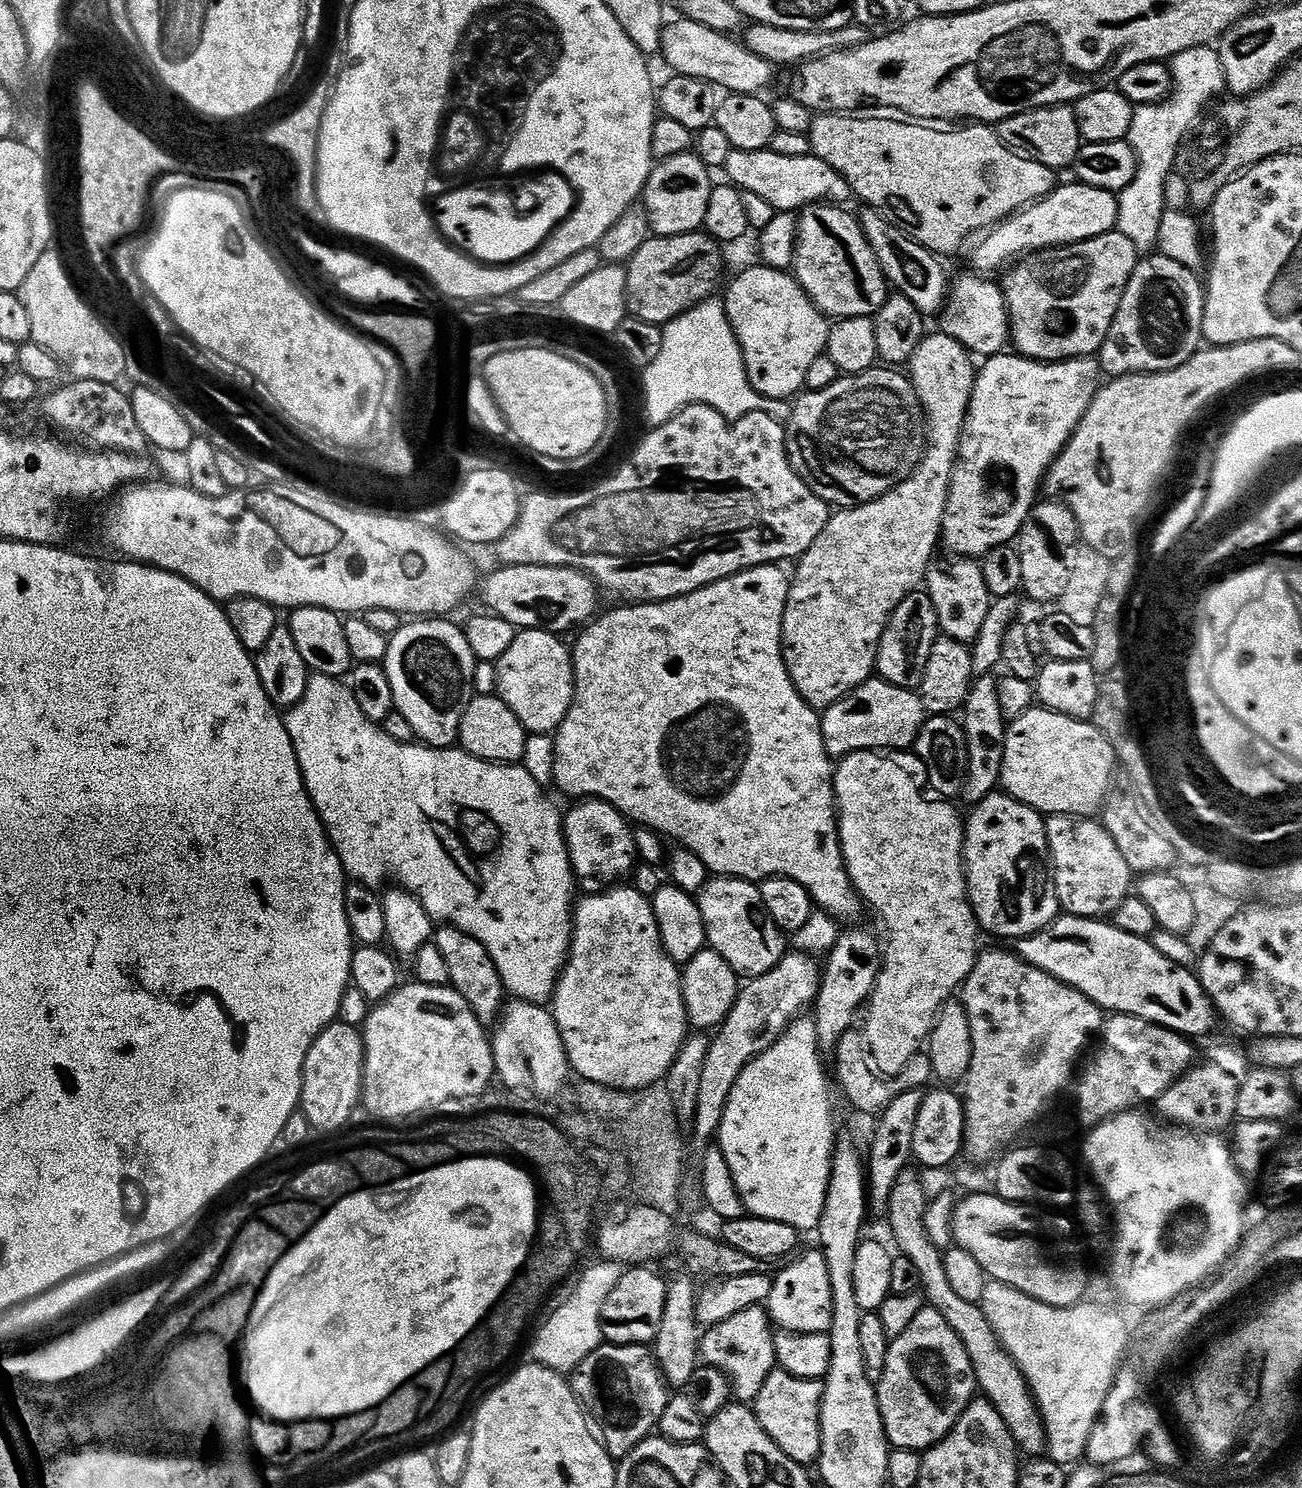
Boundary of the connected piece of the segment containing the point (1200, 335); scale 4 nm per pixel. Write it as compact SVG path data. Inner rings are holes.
M1156 254L1156 255L1153 255L1153 256L1152 256L1152 257L1151 257L1151 259L1152 259L1152 258L1153 258L1153 260L1152 260L1152 268L1153 268L1153 270L1154 270L1154 271L1156 271L1156 272L1160 272L1160 276L1161 276L1161 278L1162 278L1162 279L1164 279L1164 280L1172 280L1172 284L1168 284L1168 285L1166 285L1166 286L1165 286L1165 288L1160 288L1160 289L1156 289L1156 288L1152 288L1152 289L1150 289L1150 290L1149 290L1149 292L1148 292L1148 284L1147 284L1147 282L1146 282L1146 281L1144 281L1144 280L1140 280L1140 279L1137 279L1137 280L1136 280L1136 281L1135 281L1135 282L1132 282L1132 283L1129 283L1129 285L1128 285L1128 287L1127 287L1127 288L1125 288L1125 290L1124 290L1124 300L1123 300L1123 302L1122 302L1122 303L1120 303L1120 309L1119 309L1119 310L1118 310L1118 314L1117 314L1117 315L1116 315L1116 317L1115 317L1115 318L1114 318L1114 322L1113 322L1113 323L1112 323L1112 325L1111 325L1111 326L1110 326L1110 330L1109 330L1109 331L1108 331L1108 333L1107 333L1107 334L1106 334L1106 338L1105 338L1105 339L1104 339L1104 344L1103 344L1103 345L1102 345L1102 347L1101 347L1101 348L1100 348L1100 351L1099 351L1099 353L1098 353L1098 364L1099 364L1099 367L1100 367L1100 368L1101 368L1101 369L1103 369L1103 371L1104 371L1104 368L1105 368L1105 370L1106 370L1106 371L1108 371L1108 372L1109 372L1109 373L1108 373L1108 374L1107 374L1107 375L1108 375L1108 376L1109 376L1109 377L1112 377L1112 378L1115 378L1115 377L1117 377L1117 376L1130 376L1130 375L1133 375L1133 374L1143 374L1143 373L1145 373L1145 372L1169 372L1169 371L1170 371L1170 370L1174 370L1174 369L1175 369L1175 368L1177 368L1177 367L1178 367L1178 366L1182 366L1182 365L1183 365L1183 364L1185 364L1185 362L1187 362L1187 361L1188 361L1188 359L1189 359L1189 358L1191 358L1191 356L1195 356L1195 355L1196 355L1196 353L1197 353L1197 352L1199 352L1199 351L1201 351L1201 348L1202 348L1202 341L1203 341L1203 340L1204 340L1204 331L1203 331L1203 330L1202 330L1202 318L1203 318L1203 317L1204 317L1204 293L1205 293L1205 291L1206 291L1206 288L1205 288L1205 285L1204 285L1204 284L1203 284L1203 283L1202 283L1202 280L1201 280L1201 277L1200 277L1200 276L1199 276L1199 275L1197 275L1197 273L1196 273L1196 272L1195 272L1195 271L1192 271L1192 270L1190 270L1190 269L1188 269L1188 268L1184 268L1184 267L1183 267L1183 266L1182 266L1182 265L1180 265L1180 264L1176 264L1176 263L1175 263L1175 262L1174 262L1174 261L1172 261L1172 260L1171 260L1171 259L1170 259L1170 258L1168 258L1168 257L1166 257L1166 256L1163 256L1163 255L1161 255L1161 254ZM1171 296L1172 296L1172 300L1173 300L1173 302L1174 302L1174 303L1176 303L1176 309L1174 309L1174 310L1173 310L1173 312L1172 312L1172 313L1170 313L1170 314L1169 314L1169 316L1168 316L1168 312L1167 312L1167 310L1166 310L1166 309L1164 309L1164 307L1166 307L1166 306L1167 306L1167 304L1168 304L1168 299L1170 299L1170 298L1171 298Z

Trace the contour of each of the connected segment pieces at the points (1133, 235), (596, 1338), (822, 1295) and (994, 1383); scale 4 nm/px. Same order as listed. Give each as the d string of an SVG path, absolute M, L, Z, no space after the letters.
M1201 46L1179 52L1171 61L1170 69L1174 91L1157 103L1139 105L1126 137L1140 158L1140 169L1134 182L1119 193L1116 228L1130 238L1140 254L1151 253L1159 242L1159 227L1166 211L1166 178L1176 168L1176 155L1184 136L1195 125L1192 123L1196 119L1199 121L1205 109L1213 103L1212 96L1226 88L1220 54L1215 47Z
M615 1262L599 1263L592 1268L592 1272L596 1276L591 1276L588 1272L582 1273L580 1281L576 1284L576 1289L572 1292L572 1297L541 1326L540 1333L537 1334L536 1341L532 1344L531 1359L535 1363L552 1368L561 1374L571 1374L575 1372L583 1360L590 1354L594 1354L594 1350L600 1347L604 1335L600 1325L602 1306L604 1300L610 1298L610 1288L614 1283L613 1278L621 1275L622 1268Z
M823 1251L797 1255L780 1273L775 1273L772 1289L766 1301L773 1325L785 1332L802 1334L825 1334L832 1330L832 1291L830 1290L830 1270L826 1270Z
M912 1170L903 1171L893 1188L886 1211L886 1218L890 1222L894 1240L899 1247L897 1249L901 1255L910 1258L910 1262L917 1267L921 1291L927 1303L942 1314L942 1318L962 1340L966 1352L970 1355L971 1365L974 1366L979 1391L1002 1414L1007 1429L1015 1438L1017 1449L1023 1455L1026 1453L1027 1457L1041 1457L1047 1451L1047 1436L1044 1420L1036 1407L1031 1388L1020 1368L1013 1362L1012 1356L1001 1346L983 1307L959 1298L951 1286L946 1275L943 1253L939 1253L926 1236L926 1224L923 1220L926 1216L927 1202L929 1203L928 1195L923 1189L923 1181L919 1175L916 1176Z

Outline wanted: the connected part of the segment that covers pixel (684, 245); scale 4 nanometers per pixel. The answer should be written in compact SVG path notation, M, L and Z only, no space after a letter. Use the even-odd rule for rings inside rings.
M707 232L682 233L677 236L655 236L627 261L627 311L637 320L667 326L681 314L697 308L713 295L716 283L724 272L721 245Z

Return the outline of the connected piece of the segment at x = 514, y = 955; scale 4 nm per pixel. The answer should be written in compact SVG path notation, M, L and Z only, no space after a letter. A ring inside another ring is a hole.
M320 682L317 688L316 685L315 687L310 686L303 698L293 708L287 709L284 725L290 734L290 742L294 742L294 750L300 763L306 790L310 794L313 806L316 807L320 821L324 823L324 831L328 834L328 841L336 849L345 873L353 881L379 889L384 875L387 872L393 872L400 879L397 880L399 887L407 888L408 891L414 893L422 902L422 906L428 909L433 921L462 930L474 938L478 938L478 942L482 942L482 946L486 946L490 958L494 958L494 966L498 966L498 974L502 978L505 989L515 999L541 1006L547 1005L555 997L556 984L560 980L564 965L568 963L574 927L574 899L572 900L574 873L568 857L568 843L564 841L562 812L559 812L544 797L545 789L538 781L534 780L523 766L491 764L485 760L474 758L470 753L456 746L430 748L423 742L410 744L394 742L394 738L390 738L390 734L386 734L379 723L368 720L366 714L359 708L355 694L347 683L337 683L340 685L337 686L336 692L328 692L328 688L324 684L327 683ZM308 700L312 700L312 708L316 708L316 716L328 716L328 712L320 712L320 708L336 708L336 724L332 724L332 728L328 728L328 732L332 732L332 736L324 736L324 732L320 732L320 728L316 728L316 716L312 716L312 708L308 708ZM472 831L476 831L476 836L448 836L451 832Z

